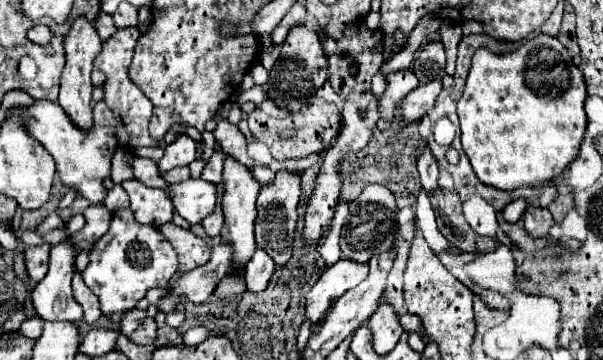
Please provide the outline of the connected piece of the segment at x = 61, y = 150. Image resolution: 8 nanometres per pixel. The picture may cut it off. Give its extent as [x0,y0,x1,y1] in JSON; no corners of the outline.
[23,101,117,203]

